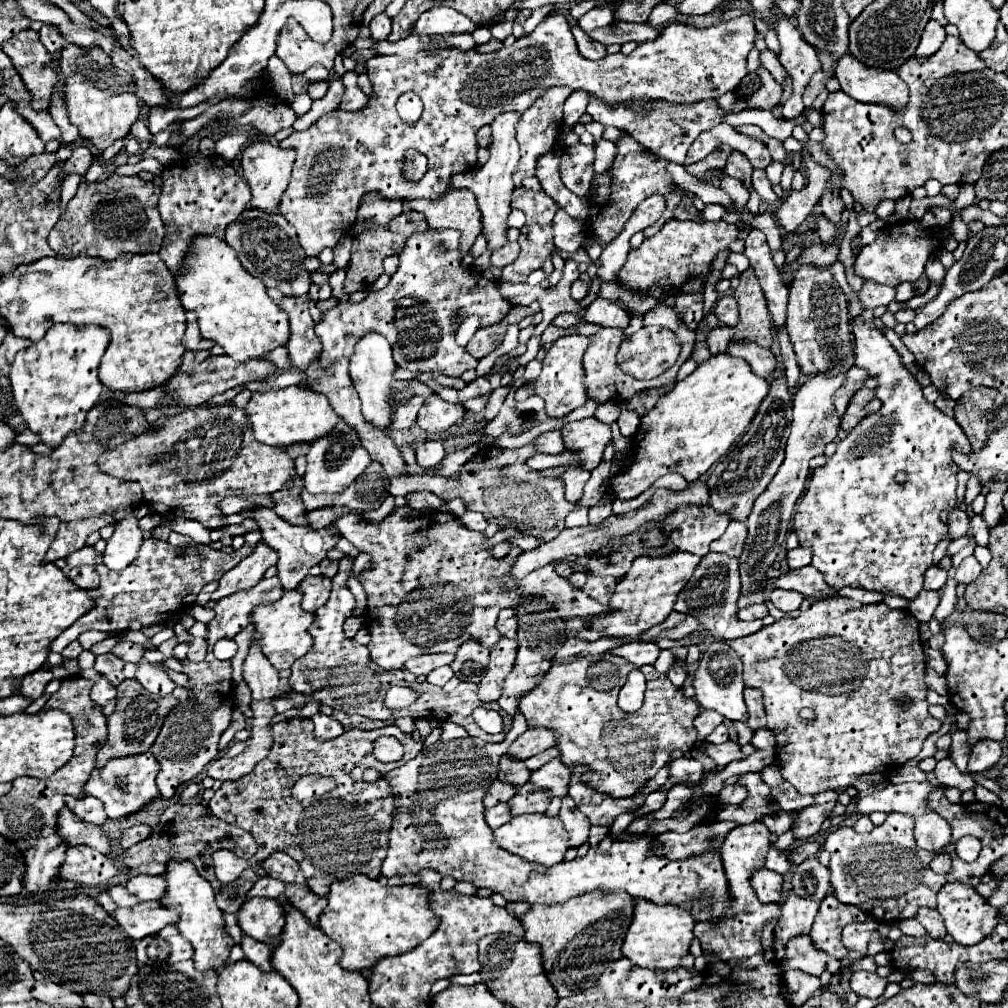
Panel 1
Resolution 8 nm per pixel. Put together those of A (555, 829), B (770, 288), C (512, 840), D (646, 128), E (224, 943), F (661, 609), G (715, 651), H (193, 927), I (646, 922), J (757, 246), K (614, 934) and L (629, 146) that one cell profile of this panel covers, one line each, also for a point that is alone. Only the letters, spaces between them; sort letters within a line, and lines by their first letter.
A C
B J
D
E H
F
G
I
K
L

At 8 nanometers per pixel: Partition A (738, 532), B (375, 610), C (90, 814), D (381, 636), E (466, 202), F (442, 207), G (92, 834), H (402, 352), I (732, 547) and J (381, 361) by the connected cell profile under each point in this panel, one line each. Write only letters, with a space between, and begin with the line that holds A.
A I
B D
C
E F
G
H
J

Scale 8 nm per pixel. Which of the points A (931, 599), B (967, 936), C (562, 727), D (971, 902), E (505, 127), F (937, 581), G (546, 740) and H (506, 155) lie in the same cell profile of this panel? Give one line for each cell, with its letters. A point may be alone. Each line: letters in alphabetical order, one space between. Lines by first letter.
A
B D
C
E H
F
G

